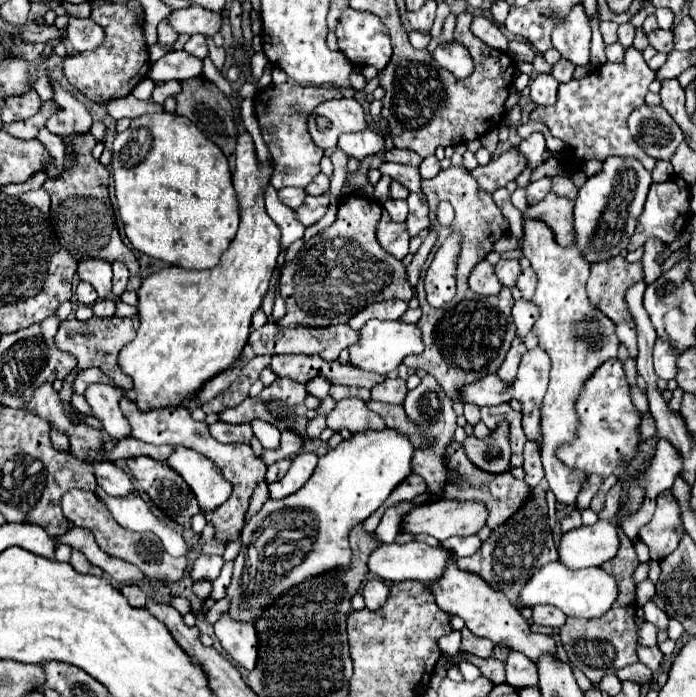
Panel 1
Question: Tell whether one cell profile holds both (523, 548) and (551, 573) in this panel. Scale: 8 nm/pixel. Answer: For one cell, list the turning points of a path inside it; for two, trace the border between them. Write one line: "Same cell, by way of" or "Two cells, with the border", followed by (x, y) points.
Two cells, with the border (523, 607), (517, 599), (521, 585), (528, 581), (529, 577), (536, 573), (538, 568), (550, 562), (559, 561)

